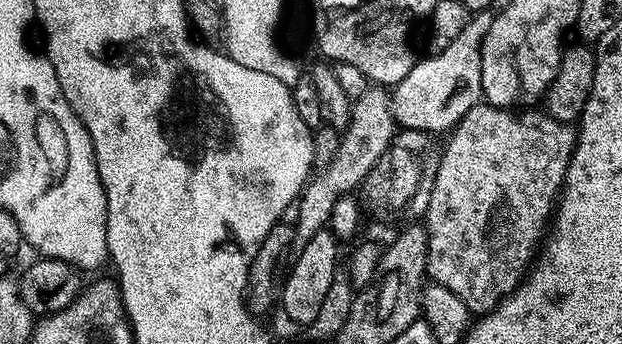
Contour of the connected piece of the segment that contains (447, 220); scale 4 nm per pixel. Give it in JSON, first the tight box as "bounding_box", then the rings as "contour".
{"bounding_box":[424,102,575,314],"contour":[[[479,102],[449,133],[450,141],[442,152],[434,184],[429,185],[430,201],[424,217],[429,279],[452,290],[474,314],[491,312],[499,300],[509,296],[525,280],[536,249],[547,235],[552,205],[566,181],[570,156],[574,152],[575,129],[545,111],[534,111],[538,110],[522,110],[515,114],[509,108]]]}

